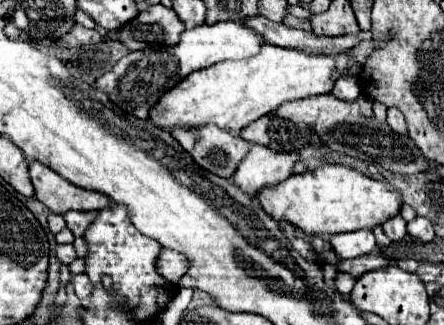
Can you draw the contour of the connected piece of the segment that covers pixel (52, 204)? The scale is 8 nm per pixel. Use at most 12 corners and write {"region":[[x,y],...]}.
{"region":[[36,160],[34,198],[54,214],[104,210],[104,194],[78,188]]}

